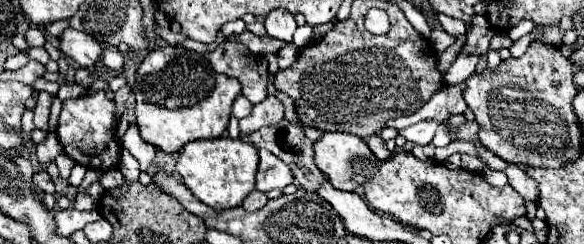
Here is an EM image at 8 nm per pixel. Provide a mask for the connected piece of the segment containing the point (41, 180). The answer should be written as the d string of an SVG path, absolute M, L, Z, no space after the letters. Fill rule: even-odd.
M44 170L36 172L36 174L32 176L32 182L34 182L38 188L42 188L44 192L52 192L52 194L54 194L54 182L50 180L48 172L44 172Z

